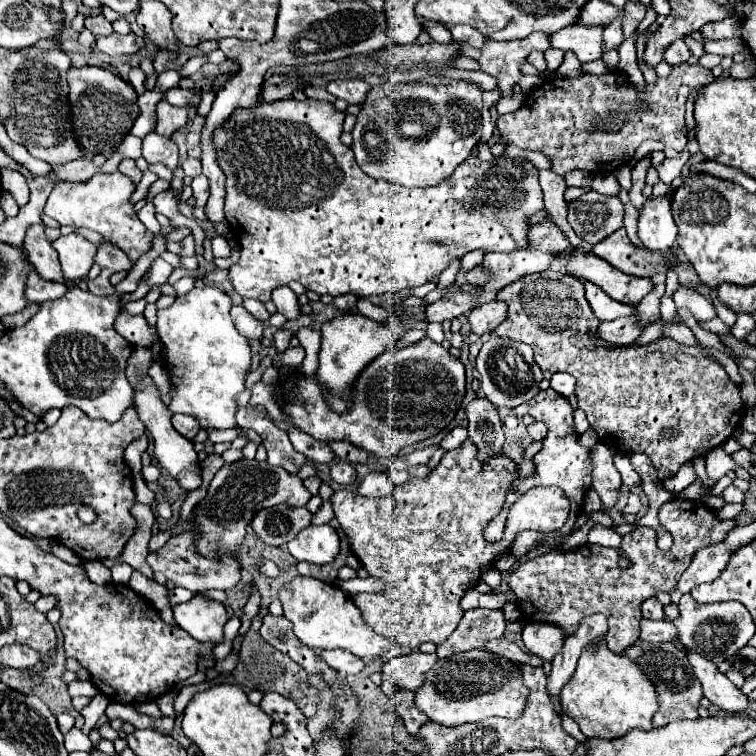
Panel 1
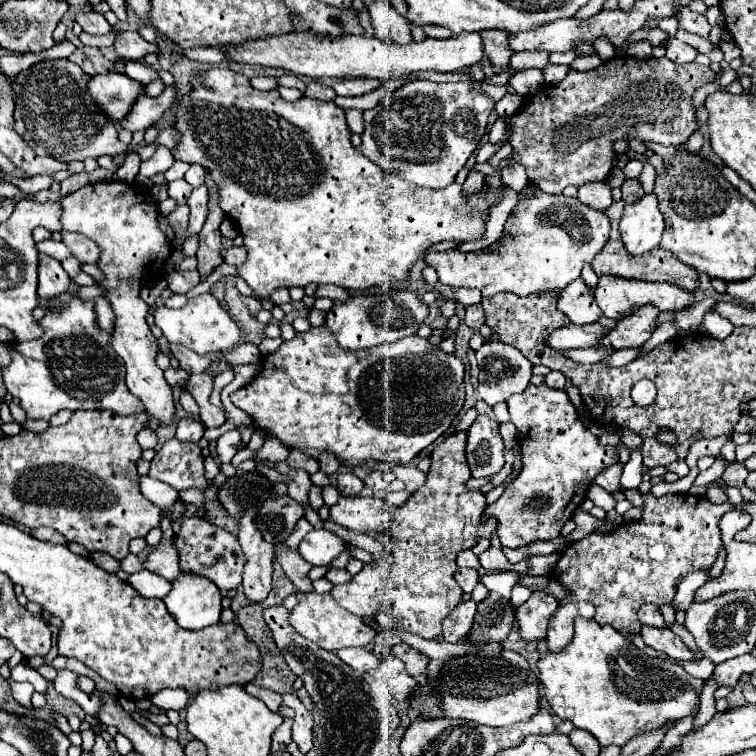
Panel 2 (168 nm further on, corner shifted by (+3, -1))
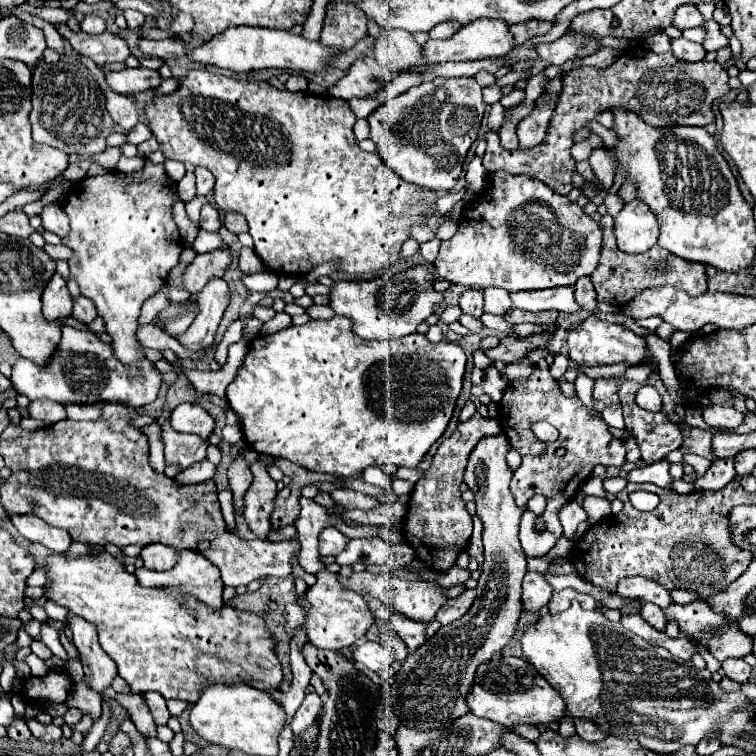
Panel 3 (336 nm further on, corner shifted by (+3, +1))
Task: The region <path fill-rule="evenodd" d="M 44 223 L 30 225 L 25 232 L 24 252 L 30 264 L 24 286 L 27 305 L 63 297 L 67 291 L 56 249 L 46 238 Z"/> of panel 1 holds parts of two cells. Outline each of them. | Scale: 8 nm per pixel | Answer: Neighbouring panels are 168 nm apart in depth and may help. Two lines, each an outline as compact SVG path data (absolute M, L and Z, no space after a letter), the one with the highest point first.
M44 223L30 225L25 232L24 252L41 279L65 283L56 249L46 238Z
M29 266L27 279L24 286L24 298L27 305L44 303L63 297L67 291L65 283L57 283L41 279L33 266Z

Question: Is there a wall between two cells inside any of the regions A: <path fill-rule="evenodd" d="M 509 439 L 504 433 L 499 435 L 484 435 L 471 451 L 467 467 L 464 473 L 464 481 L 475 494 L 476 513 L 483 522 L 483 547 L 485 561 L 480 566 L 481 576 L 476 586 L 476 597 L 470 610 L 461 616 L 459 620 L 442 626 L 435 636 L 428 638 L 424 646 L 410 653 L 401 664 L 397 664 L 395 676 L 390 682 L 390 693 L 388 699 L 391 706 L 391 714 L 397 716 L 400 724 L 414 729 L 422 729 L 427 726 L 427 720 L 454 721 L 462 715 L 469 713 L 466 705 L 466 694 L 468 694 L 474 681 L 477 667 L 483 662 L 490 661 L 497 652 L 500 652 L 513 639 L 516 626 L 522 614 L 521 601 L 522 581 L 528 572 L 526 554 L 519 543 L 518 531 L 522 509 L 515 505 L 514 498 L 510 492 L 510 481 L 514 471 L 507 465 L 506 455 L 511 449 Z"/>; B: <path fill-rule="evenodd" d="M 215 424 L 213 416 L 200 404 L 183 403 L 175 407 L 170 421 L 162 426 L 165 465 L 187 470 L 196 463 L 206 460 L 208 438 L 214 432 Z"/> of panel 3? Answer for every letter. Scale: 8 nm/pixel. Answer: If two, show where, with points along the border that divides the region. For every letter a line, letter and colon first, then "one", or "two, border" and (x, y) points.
A: one
B: two, border (169, 422), (176, 431), (195, 433), (207, 441)

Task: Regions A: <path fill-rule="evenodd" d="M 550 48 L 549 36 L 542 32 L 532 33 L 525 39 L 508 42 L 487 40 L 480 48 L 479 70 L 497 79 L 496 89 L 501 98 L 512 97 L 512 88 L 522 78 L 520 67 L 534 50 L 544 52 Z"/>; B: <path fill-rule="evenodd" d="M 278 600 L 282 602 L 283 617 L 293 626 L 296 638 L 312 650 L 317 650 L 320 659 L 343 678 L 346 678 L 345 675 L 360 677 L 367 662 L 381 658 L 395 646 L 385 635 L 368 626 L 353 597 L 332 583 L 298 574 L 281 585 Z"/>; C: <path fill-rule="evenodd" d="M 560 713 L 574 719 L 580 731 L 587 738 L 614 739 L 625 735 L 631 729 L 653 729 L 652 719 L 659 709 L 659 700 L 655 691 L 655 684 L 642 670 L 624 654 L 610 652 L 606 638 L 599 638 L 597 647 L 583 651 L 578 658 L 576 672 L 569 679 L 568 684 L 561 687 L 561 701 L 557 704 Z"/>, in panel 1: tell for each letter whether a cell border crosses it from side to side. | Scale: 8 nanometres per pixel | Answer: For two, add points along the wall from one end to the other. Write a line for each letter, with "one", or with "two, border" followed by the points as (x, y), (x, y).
A: one
B: two, border (317, 650), (342, 648), (366, 662)
C: one

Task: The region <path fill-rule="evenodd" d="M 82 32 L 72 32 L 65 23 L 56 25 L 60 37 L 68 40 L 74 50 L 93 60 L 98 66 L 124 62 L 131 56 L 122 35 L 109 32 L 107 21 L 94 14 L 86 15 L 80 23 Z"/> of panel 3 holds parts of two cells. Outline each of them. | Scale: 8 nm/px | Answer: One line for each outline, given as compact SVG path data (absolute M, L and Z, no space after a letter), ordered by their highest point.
M94 14L86 15L80 23L81 31L86 34L96 35L103 34L107 28L107 21L103 20L101 16Z
M65 23L56 25L60 37L68 40L74 50L93 60L98 66L111 64L111 62L124 62L131 56L128 45L122 35L109 32L105 29L103 34L86 34L86 32L72 32Z

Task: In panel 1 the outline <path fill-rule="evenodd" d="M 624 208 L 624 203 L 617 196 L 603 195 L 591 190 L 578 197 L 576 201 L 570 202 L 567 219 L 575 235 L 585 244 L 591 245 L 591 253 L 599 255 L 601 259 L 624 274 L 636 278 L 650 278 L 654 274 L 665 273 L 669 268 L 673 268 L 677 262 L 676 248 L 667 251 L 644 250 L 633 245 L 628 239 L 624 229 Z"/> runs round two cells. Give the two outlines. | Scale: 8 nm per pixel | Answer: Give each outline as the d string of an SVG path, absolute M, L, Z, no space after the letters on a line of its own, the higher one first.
M591 190L570 202L567 219L575 235L593 246L624 228L624 208L617 196Z
M624 228L591 246L591 253L599 255L624 274L636 278L650 278L654 274L665 273L669 268L673 268L677 262L675 250L676 248L667 251L640 249L628 239Z

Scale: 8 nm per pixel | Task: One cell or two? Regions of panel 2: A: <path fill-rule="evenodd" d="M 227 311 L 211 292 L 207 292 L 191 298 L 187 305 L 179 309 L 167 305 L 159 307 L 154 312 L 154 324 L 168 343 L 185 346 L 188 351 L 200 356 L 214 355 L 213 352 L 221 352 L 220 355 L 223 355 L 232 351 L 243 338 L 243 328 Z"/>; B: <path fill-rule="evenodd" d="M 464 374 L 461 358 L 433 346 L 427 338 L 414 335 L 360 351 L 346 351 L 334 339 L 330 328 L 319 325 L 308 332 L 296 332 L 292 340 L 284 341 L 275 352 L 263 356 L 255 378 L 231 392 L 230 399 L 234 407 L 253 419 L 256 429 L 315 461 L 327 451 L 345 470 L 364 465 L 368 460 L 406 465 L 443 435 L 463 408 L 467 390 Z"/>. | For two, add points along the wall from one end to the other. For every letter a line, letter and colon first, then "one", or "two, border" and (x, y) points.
A: one
B: one

